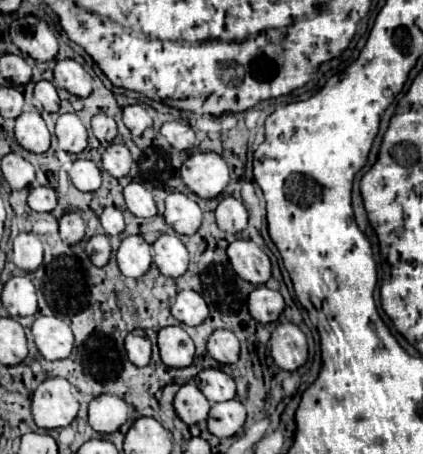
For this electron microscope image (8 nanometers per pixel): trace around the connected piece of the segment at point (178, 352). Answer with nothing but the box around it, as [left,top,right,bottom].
[157,325,195,369]

